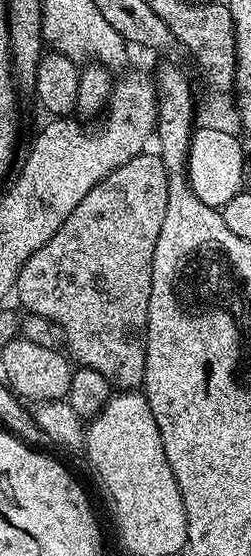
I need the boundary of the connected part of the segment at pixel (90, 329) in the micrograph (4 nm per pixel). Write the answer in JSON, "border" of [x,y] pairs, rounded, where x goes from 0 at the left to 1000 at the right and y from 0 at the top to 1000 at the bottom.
{"border":[[[570,275],[526,282],[414,318],[287,376],[271,397],[191,426],[191,441],[159,441],[96,484],[64,518],[64,532],[124,567],[155,567],[239,590],[255,631],[311,660],[382,664],[458,698],[550,700],[582,678],[582,586],[590,541],[606,527],[606,462],[622,455],[622,426],[653,405],[653,376],[669,376],[669,311],[641,277]]]}

